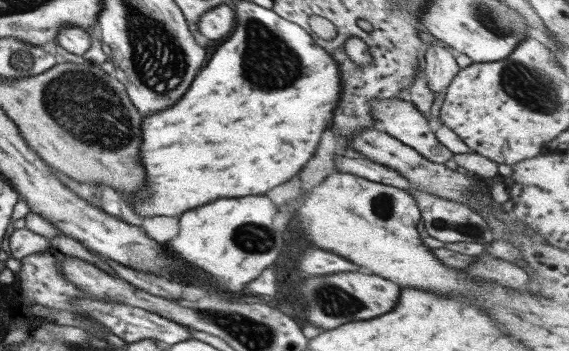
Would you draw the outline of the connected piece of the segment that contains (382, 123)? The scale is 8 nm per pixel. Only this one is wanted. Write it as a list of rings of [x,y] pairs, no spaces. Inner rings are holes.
[[[371,98],[367,100],[372,104],[372,118],[374,118],[374,129],[382,131],[388,136],[395,138],[398,142],[406,144],[413,148],[418,154],[421,154],[426,160],[434,164],[444,164],[453,154],[446,149],[430,132],[425,116],[420,114],[419,110],[412,104],[399,98]]]

